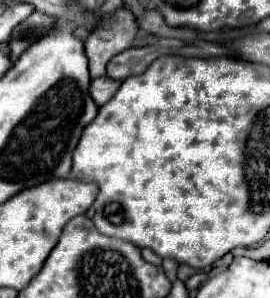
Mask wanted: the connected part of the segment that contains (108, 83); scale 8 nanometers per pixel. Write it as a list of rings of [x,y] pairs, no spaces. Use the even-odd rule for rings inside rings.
[[[101,76],[101,78],[95,78],[93,82],[91,82],[91,88],[89,88],[89,92],[91,92],[91,98],[95,100],[95,104],[97,106],[103,106],[115,92],[117,92],[117,88],[119,88],[119,80],[109,80],[107,76]]]

